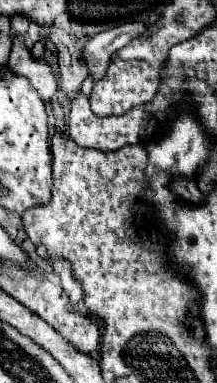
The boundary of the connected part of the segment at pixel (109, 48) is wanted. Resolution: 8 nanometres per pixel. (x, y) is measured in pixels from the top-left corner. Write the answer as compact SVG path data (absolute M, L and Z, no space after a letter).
M125 22L117 28L105 30L91 40L85 42L85 60L89 62L89 76L93 76L95 82L99 82L109 66L111 54L123 48L133 38L141 36L147 30L147 22Z

